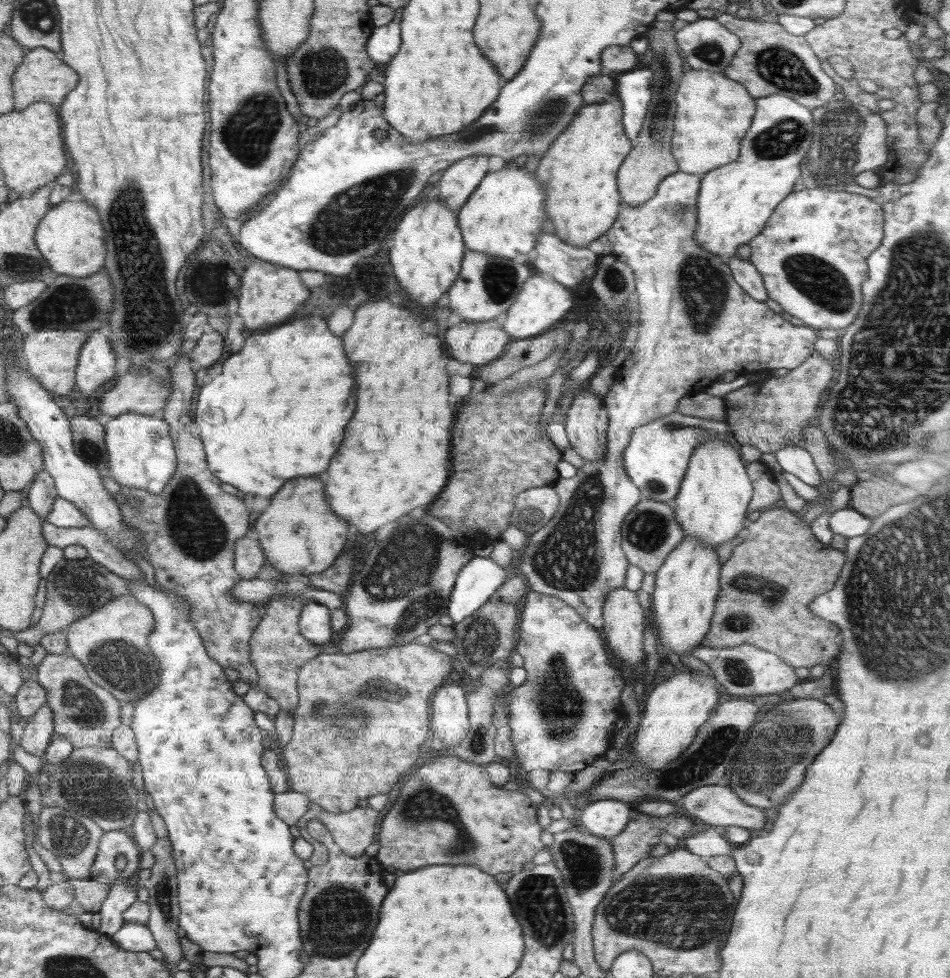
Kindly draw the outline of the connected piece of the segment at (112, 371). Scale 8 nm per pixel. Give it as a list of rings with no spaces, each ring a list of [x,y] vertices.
[[[100,328],[88,335],[78,359],[78,390],[89,400],[96,390],[110,382],[116,374],[116,354],[111,350],[108,328]]]

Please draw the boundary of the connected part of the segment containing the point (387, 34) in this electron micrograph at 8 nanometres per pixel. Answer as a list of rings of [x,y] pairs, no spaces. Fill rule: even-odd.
[[[390,21],[390,23],[375,27],[370,34],[366,44],[366,53],[374,61],[374,66],[386,66],[388,61],[398,53],[401,45],[400,23]]]

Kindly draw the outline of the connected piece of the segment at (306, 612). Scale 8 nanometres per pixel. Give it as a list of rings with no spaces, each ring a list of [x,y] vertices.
[[[309,601],[302,609],[298,628],[304,638],[324,646],[332,637],[331,610],[326,605]]]

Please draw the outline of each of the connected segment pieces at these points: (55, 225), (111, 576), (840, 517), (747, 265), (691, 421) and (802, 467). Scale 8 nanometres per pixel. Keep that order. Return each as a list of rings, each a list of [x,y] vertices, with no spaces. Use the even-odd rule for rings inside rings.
[[[82,200],[64,201],[55,205],[38,224],[34,241],[38,246],[38,252],[41,252],[55,274],[87,278],[90,274],[98,272],[104,264],[104,238],[104,230],[96,210]]]
[[[90,556],[83,559],[63,558],[54,566],[46,577],[46,601],[42,608],[42,616],[30,630],[14,631],[14,638],[32,646],[40,644],[42,637],[48,633],[65,631],[70,623],[89,615],[94,609],[105,605],[118,596],[128,594],[128,582],[117,573],[98,564]]]
[[[850,506],[838,509],[828,515],[827,528],[834,534],[841,534],[846,539],[862,536],[870,526],[873,518],[860,514]]]
[[[734,256],[729,258],[726,264],[736,284],[740,285],[748,296],[758,301],[765,301],[768,298],[762,276],[749,261]]]
[[[677,410],[666,414],[666,416],[660,416],[660,418],[644,424],[644,426],[640,426],[640,428],[634,428],[634,430],[632,430],[632,436],[630,436],[630,442],[628,442],[626,450],[622,452],[622,464],[632,483],[636,484],[636,487],[640,489],[641,498],[671,504],[674,497],[678,495],[678,489],[680,489],[680,485],[687,472],[687,466],[692,452],[694,452],[700,444],[704,444],[708,438],[712,438],[712,436],[717,433],[720,433],[722,440],[729,440],[731,443],[734,443],[733,438],[731,438],[732,431],[730,431],[730,425],[728,425],[726,418],[718,421],[716,419],[692,415],[686,416]]]
[[[786,443],[782,449],[775,452],[775,456],[784,472],[793,474],[807,485],[824,489],[825,483],[819,476],[819,470],[811,454],[802,445]]]

